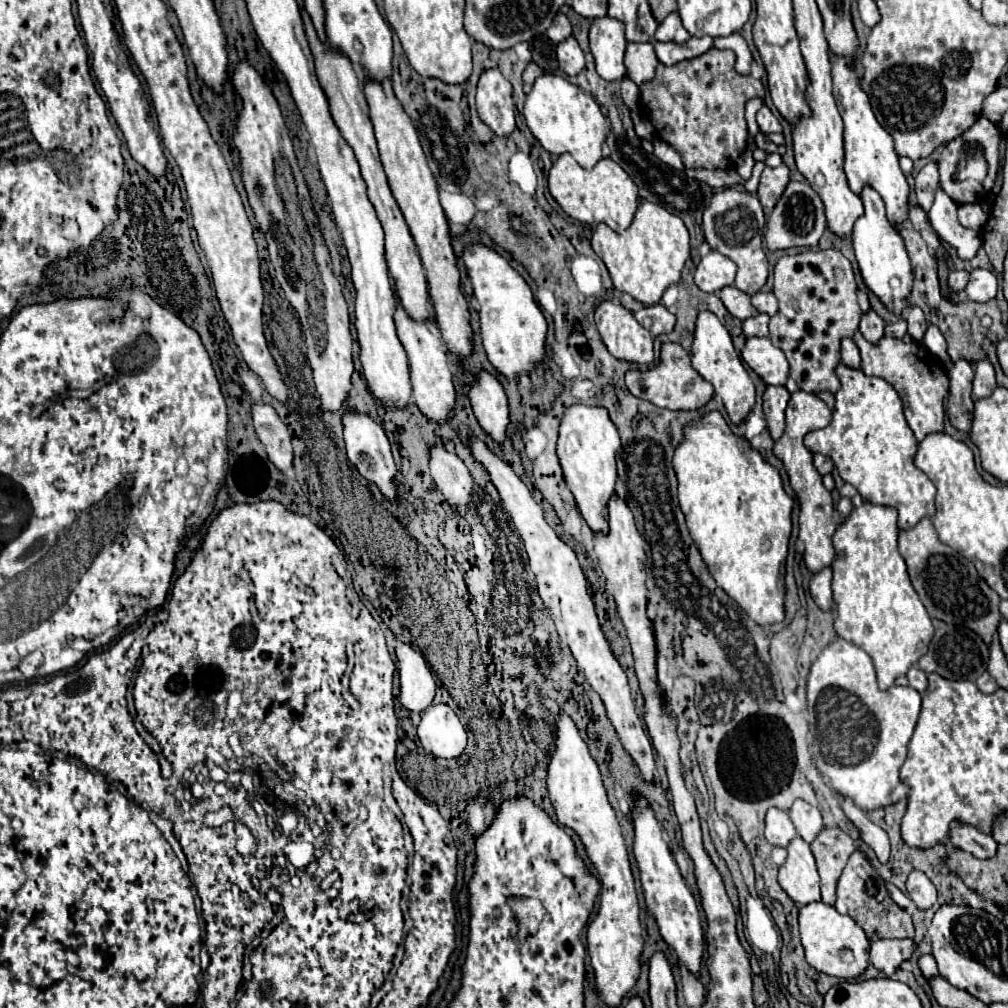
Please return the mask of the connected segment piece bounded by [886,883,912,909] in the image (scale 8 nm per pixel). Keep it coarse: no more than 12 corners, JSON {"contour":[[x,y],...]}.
{"contour":[[892,883],[886,885],[890,899],[902,907],[912,907],[912,901]]}

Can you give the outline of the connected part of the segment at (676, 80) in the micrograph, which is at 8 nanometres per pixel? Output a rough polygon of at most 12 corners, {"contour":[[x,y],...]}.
{"contour":[[710,49],[640,85],[690,169],[746,151],[744,105],[764,95]]}

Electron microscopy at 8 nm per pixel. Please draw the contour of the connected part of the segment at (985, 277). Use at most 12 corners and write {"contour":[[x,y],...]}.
{"contour":[[974,269],[966,295],[976,303],[996,297],[992,271]]}

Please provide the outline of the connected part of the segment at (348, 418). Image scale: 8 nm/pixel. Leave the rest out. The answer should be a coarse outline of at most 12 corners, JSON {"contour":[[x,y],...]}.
{"contour":[[344,411],[350,463],[396,501],[384,429],[366,413]]}

